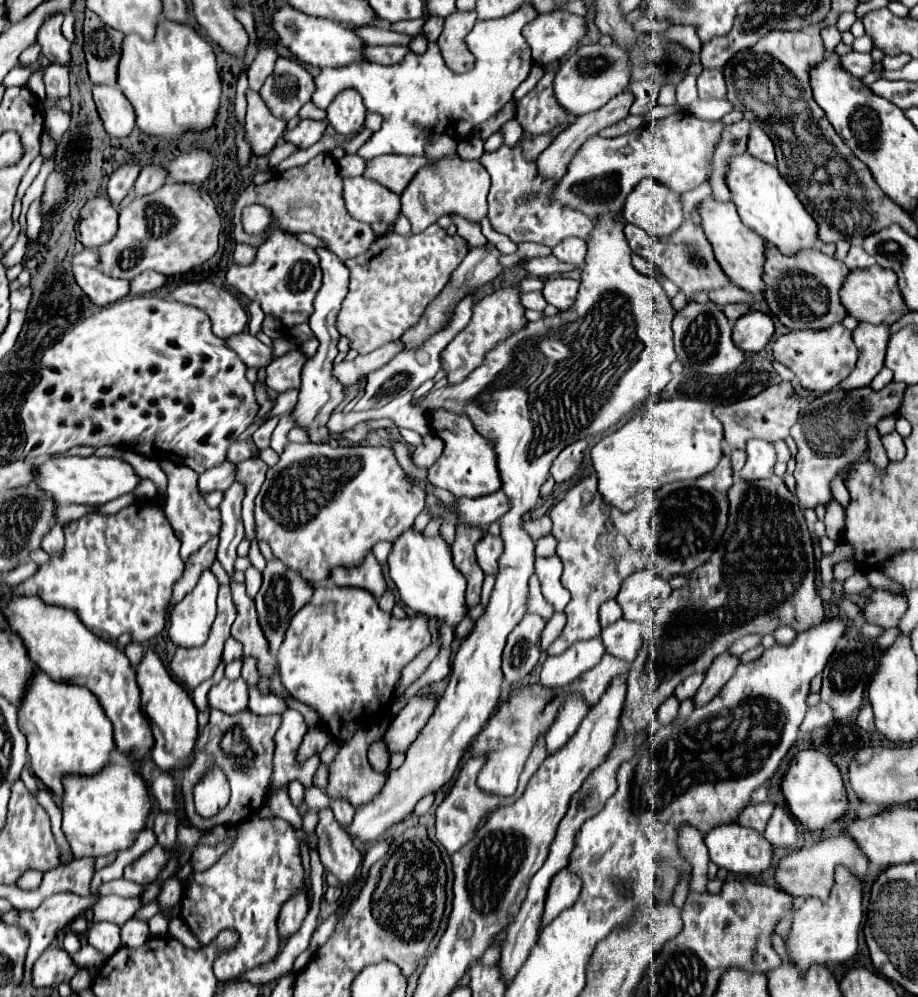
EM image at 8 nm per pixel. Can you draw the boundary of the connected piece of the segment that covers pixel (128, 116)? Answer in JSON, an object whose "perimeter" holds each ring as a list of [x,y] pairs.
{"perimeter":[[[93,86],[93,98],[107,134],[125,138],[135,128],[135,112],[119,86]]]}

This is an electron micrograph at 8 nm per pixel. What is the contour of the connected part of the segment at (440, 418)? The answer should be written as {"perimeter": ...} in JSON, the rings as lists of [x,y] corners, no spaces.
{"perimeter":[[[439,408],[439,410],[429,410],[427,420],[431,432],[437,438],[441,438],[445,444],[441,458],[429,468],[427,480],[431,484],[449,490],[457,498],[459,496],[479,498],[483,494],[493,494],[495,490],[501,490],[501,476],[497,470],[497,454],[493,450],[493,442],[475,430],[471,418]]]}

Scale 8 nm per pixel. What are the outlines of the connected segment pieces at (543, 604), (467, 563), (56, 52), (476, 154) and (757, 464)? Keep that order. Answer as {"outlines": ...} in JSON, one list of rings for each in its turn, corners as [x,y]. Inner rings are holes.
{"outlines":[[[[531,578],[531,610],[529,612],[535,612],[535,614],[543,614],[543,618],[551,618],[553,616],[553,606],[543,598],[541,594],[541,586],[539,586],[539,578]]],[[[457,526],[457,538],[451,546],[453,564],[467,578],[469,608],[479,604],[479,594],[481,594],[481,584],[483,584],[483,570],[479,568],[475,560],[475,544],[479,542],[483,534],[485,534],[483,530],[463,530],[463,526]]],[[[63,16],[59,18],[51,18],[51,22],[43,22],[41,30],[39,30],[39,46],[43,56],[51,62],[51,64],[61,64],[61,66],[69,66],[71,62],[71,54],[69,54],[69,42],[67,38],[61,34],[61,22]]],[[[474,137],[458,143],[457,153],[463,159],[480,159],[484,153],[484,141],[481,138]]],[[[747,440],[747,464],[741,470],[743,480],[761,480],[773,476],[775,448],[765,440]]]]}

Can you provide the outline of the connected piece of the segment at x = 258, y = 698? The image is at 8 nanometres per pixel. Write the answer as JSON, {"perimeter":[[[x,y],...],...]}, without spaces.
{"perimeter":[[[249,688],[247,708],[257,714],[279,714],[287,710],[287,702],[283,698],[275,698],[275,694],[263,694],[257,688]]]}

